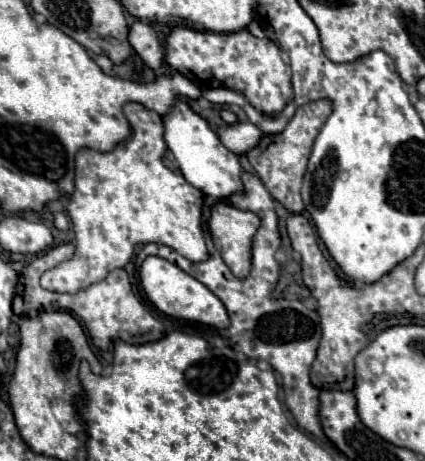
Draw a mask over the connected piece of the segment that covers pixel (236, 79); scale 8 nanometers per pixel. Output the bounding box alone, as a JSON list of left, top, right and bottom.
[163,26,293,114]

